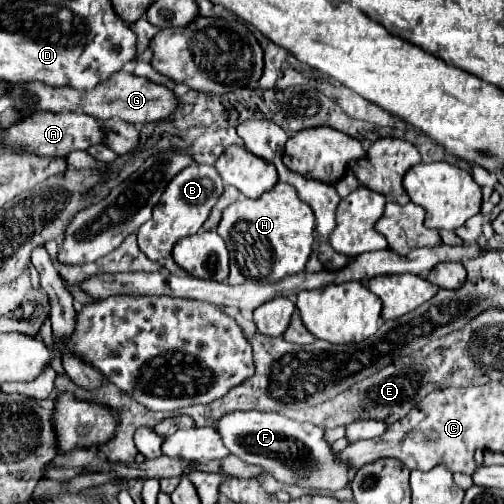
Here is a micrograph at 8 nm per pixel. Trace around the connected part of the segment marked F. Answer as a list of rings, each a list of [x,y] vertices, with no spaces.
[[[229,412],[217,420],[215,428],[231,454],[247,464],[263,466],[279,482],[321,490],[339,490],[349,484],[347,472],[351,468],[331,452],[319,426],[297,422],[277,412]]]

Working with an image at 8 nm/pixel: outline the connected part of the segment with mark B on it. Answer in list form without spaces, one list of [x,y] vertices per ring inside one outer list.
[[[191,164],[191,166],[183,168],[167,184],[167,188],[163,192],[163,198],[157,202],[157,206],[153,210],[151,222],[145,222],[137,230],[139,248],[153,262],[159,262],[159,260],[171,256],[171,250],[173,250],[173,246],[175,246],[177,240],[199,232],[199,228],[207,220],[211,208],[217,204],[219,196],[223,194],[223,190],[225,190],[225,184],[219,178],[215,166],[209,166],[209,164]]]

